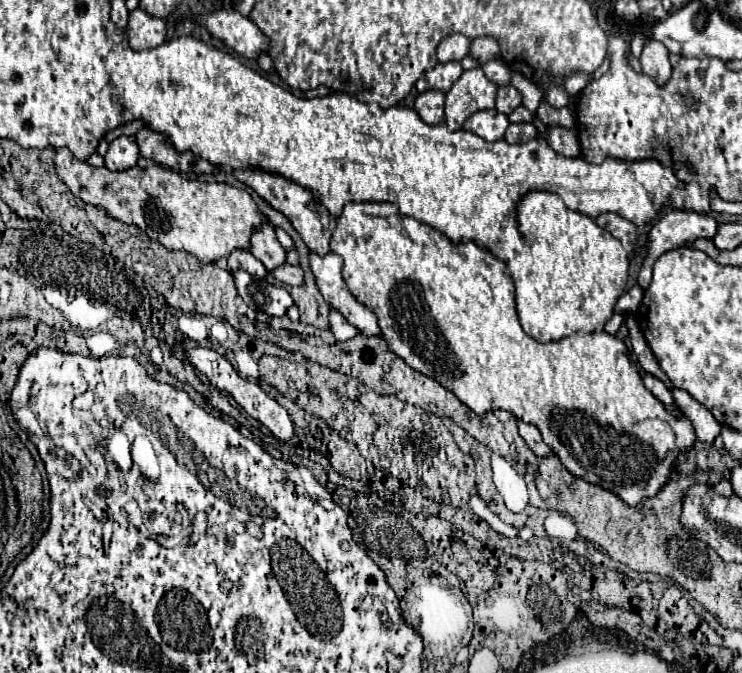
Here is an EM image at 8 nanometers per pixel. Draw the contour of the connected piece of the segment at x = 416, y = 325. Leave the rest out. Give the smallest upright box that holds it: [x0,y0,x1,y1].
[331,203,697,507]

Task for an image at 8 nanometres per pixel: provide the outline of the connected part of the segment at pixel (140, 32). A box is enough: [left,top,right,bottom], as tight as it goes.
[127,9,167,51]

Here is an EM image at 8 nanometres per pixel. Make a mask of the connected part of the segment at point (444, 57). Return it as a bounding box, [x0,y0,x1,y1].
[437,35,471,63]

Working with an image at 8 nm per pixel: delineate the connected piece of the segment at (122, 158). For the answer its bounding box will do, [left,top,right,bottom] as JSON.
[105,135,139,171]

